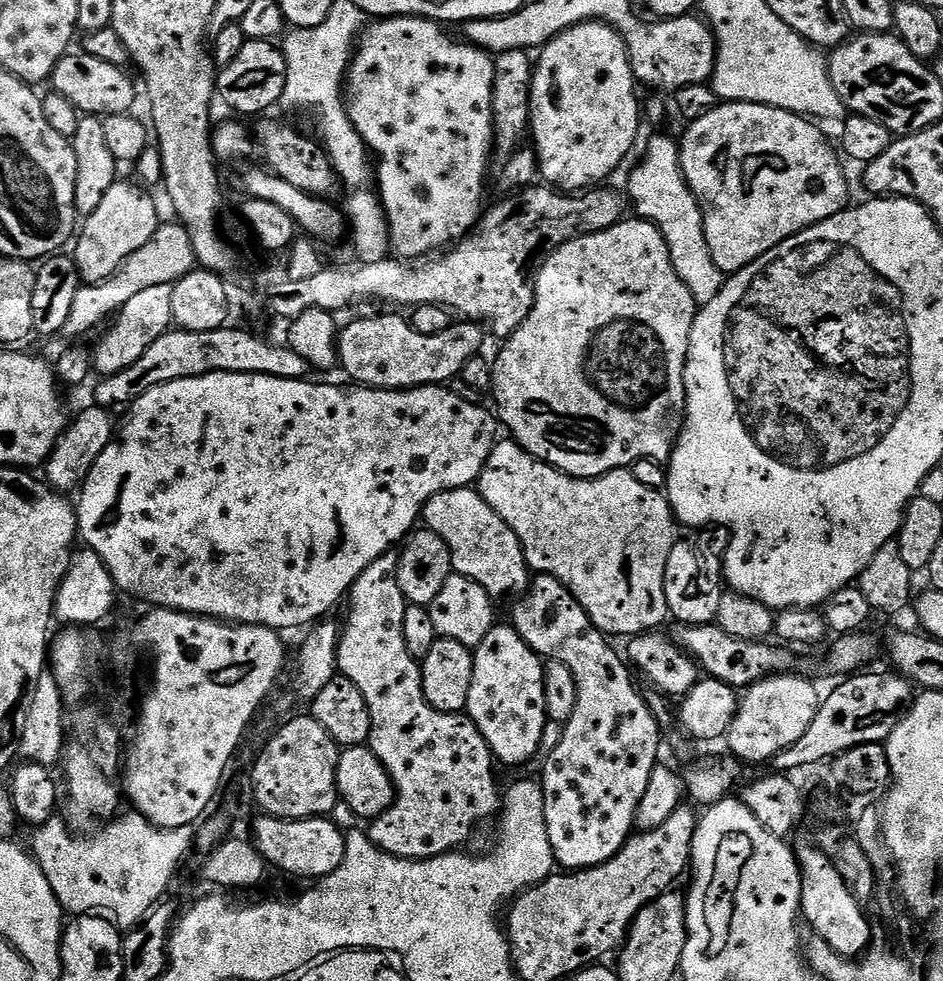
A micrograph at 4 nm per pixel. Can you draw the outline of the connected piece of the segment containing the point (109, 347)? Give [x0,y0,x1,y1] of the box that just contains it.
[94,285,174,377]

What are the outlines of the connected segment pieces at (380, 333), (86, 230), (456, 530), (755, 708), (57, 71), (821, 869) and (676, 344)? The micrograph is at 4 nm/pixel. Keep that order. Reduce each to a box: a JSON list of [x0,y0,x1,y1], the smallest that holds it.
[[338,316,483,390],[74,183,162,285],[422,487,530,602],[727,674,822,765],[50,54,136,118],[799,848,873,958],[492,218,697,480]]

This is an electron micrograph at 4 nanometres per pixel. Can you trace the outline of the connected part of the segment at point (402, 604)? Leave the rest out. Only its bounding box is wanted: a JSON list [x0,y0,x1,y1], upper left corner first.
[337,554,502,860]

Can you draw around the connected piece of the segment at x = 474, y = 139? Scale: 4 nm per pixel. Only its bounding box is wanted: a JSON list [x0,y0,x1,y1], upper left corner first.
[346,16,496,262]

